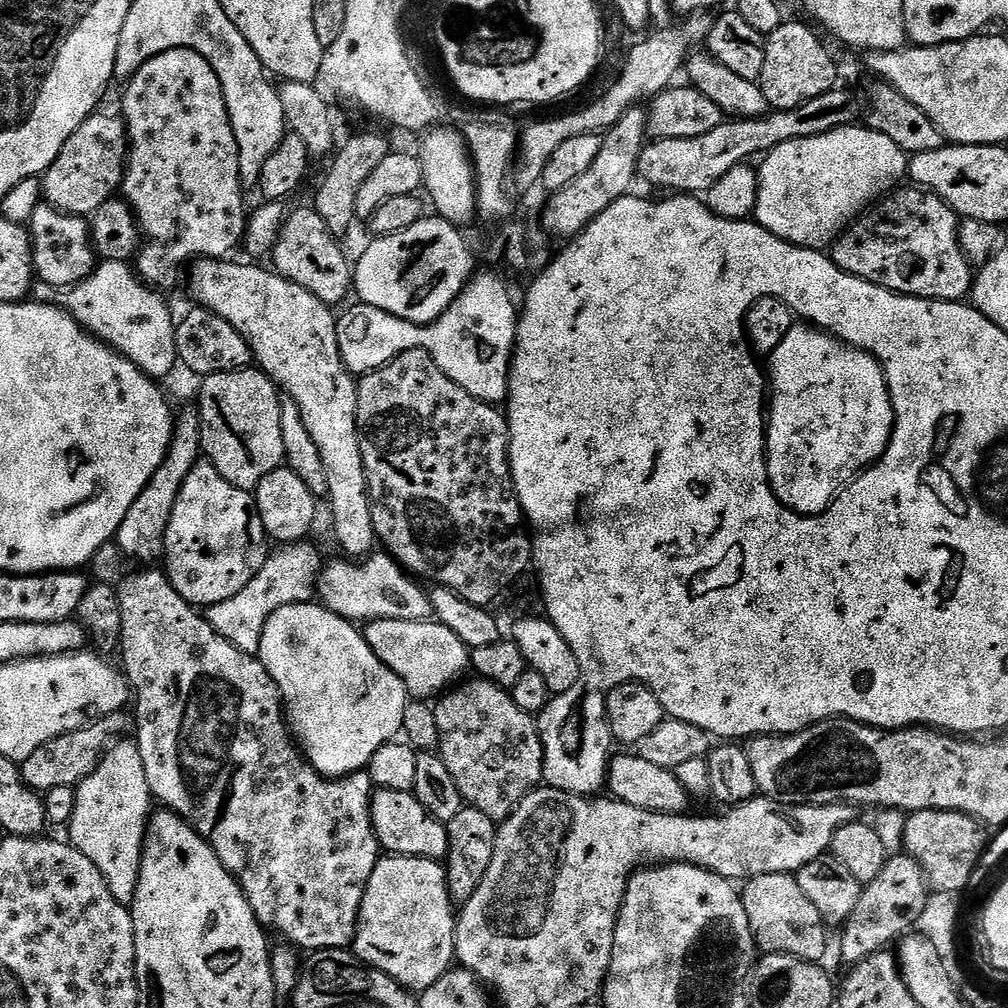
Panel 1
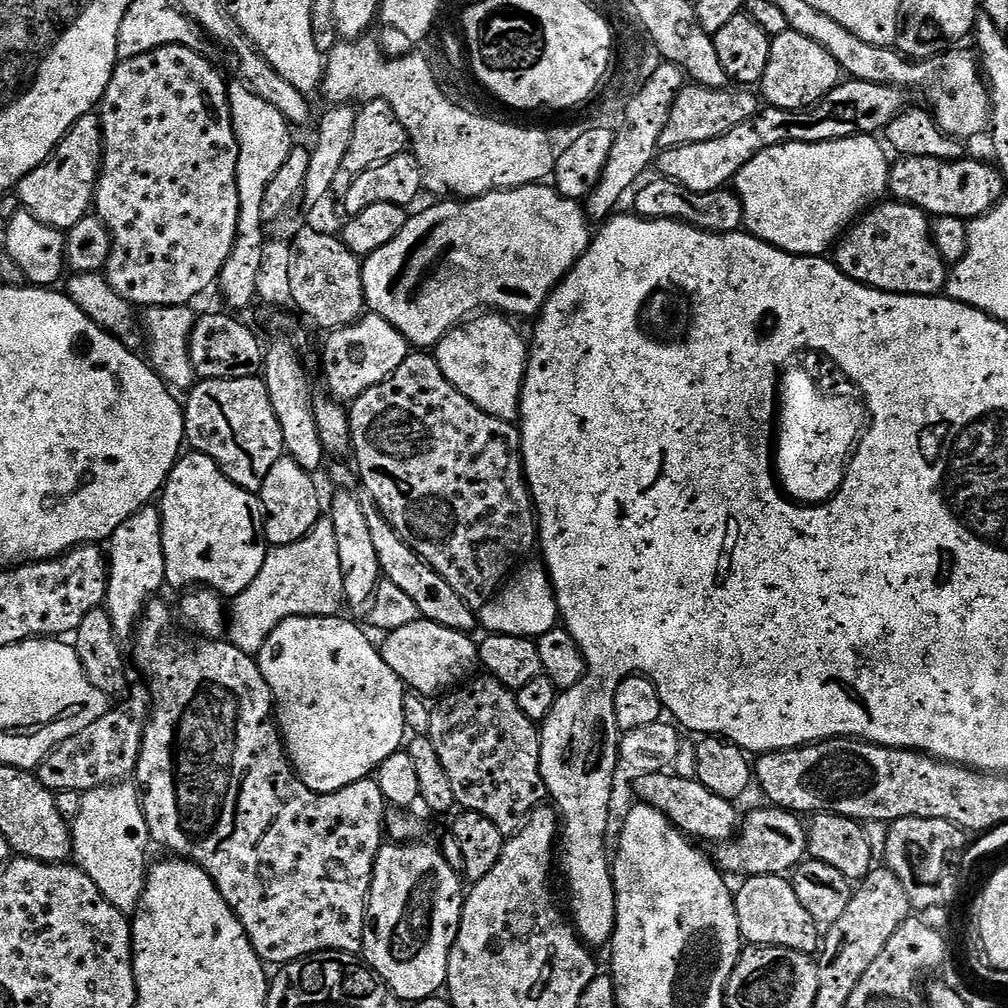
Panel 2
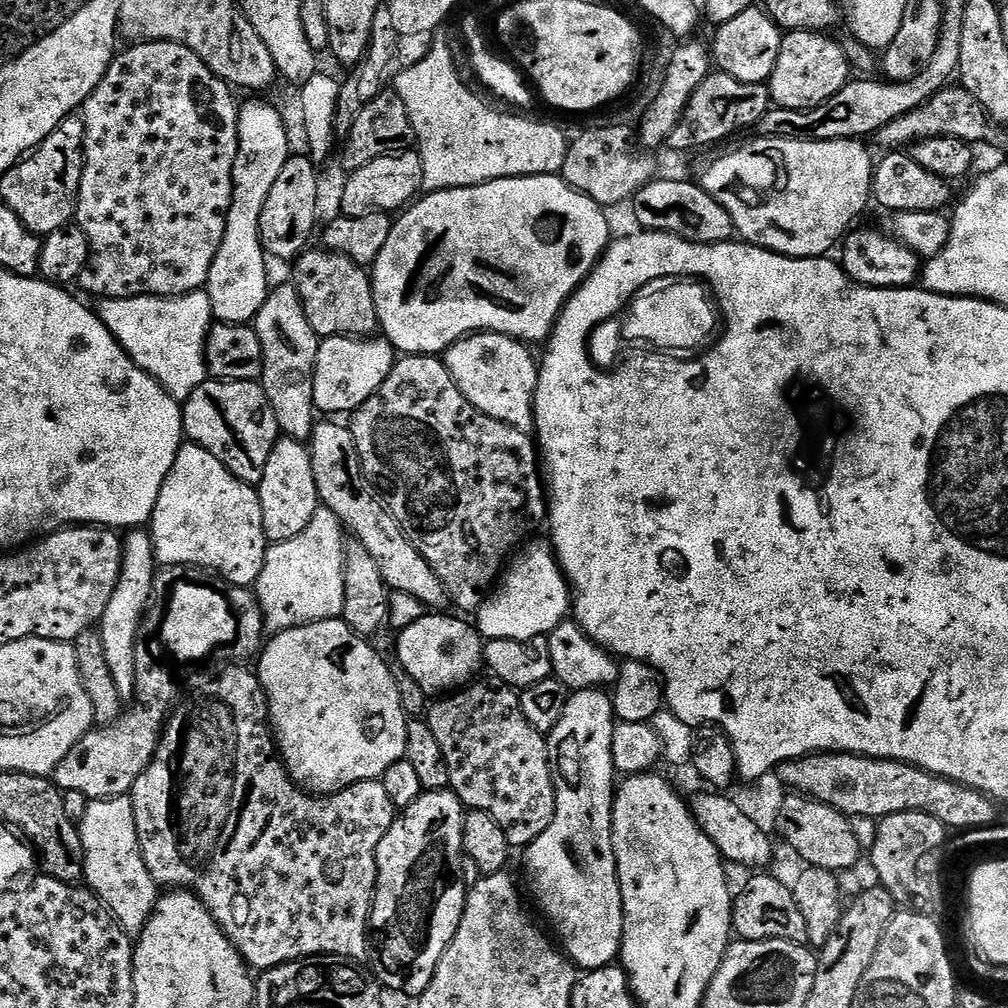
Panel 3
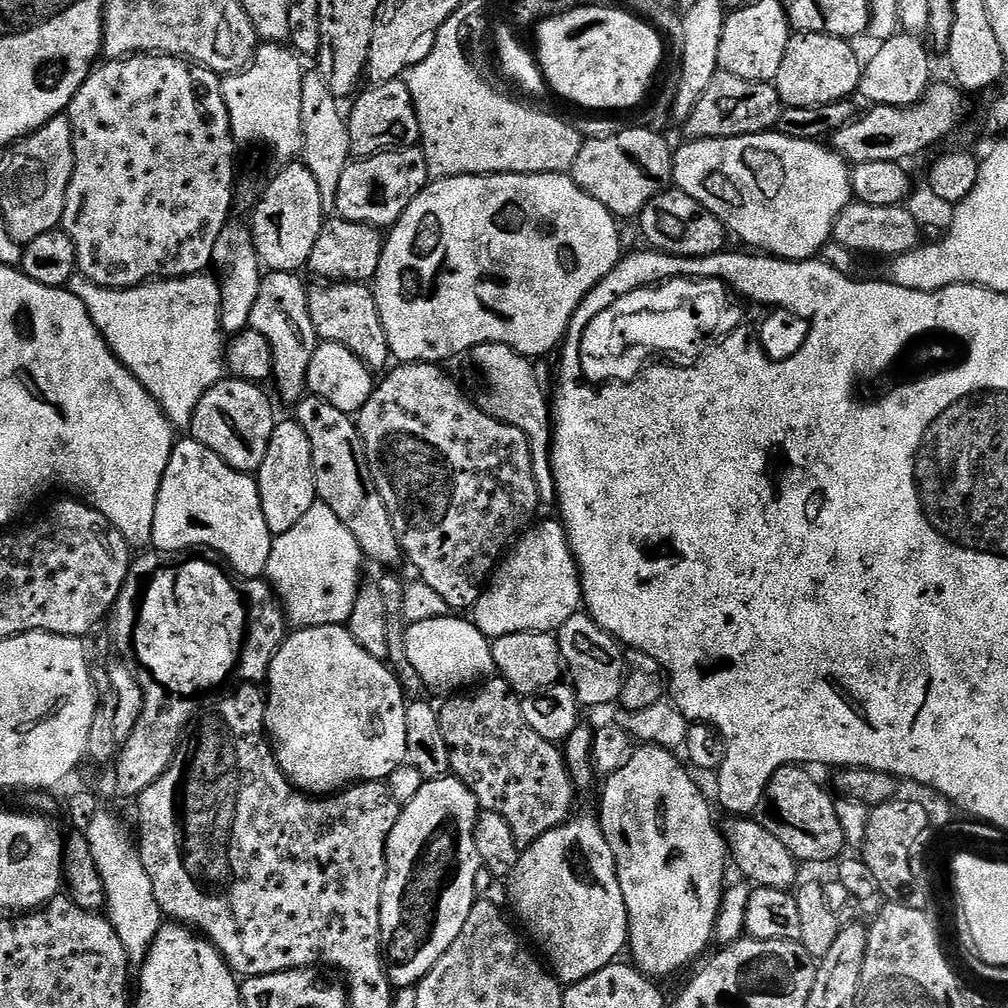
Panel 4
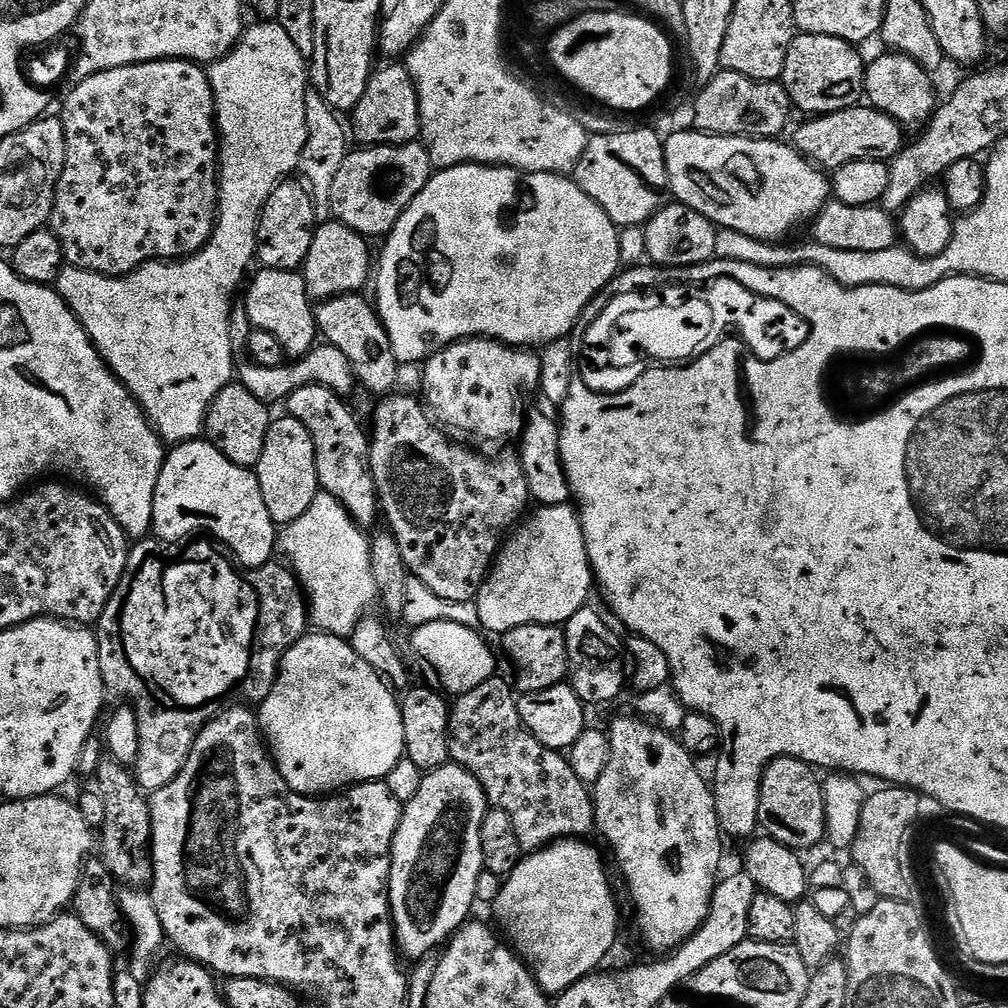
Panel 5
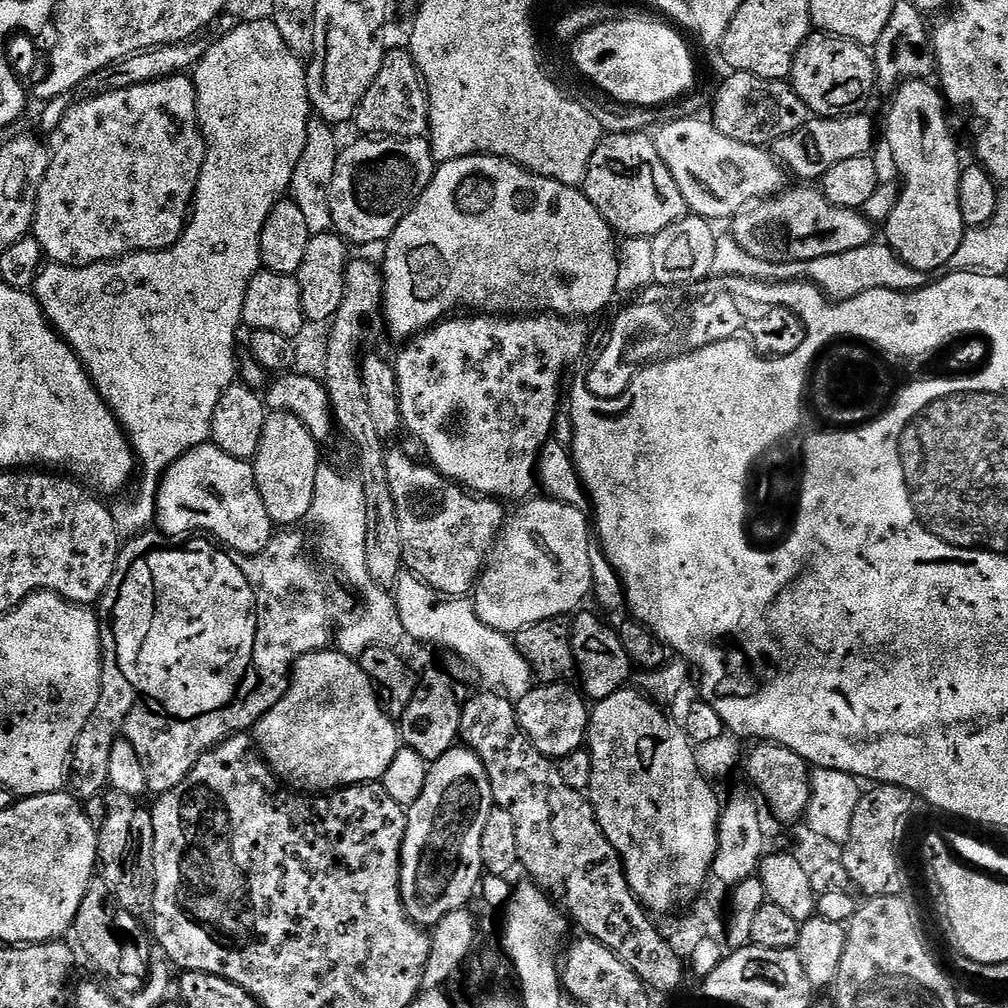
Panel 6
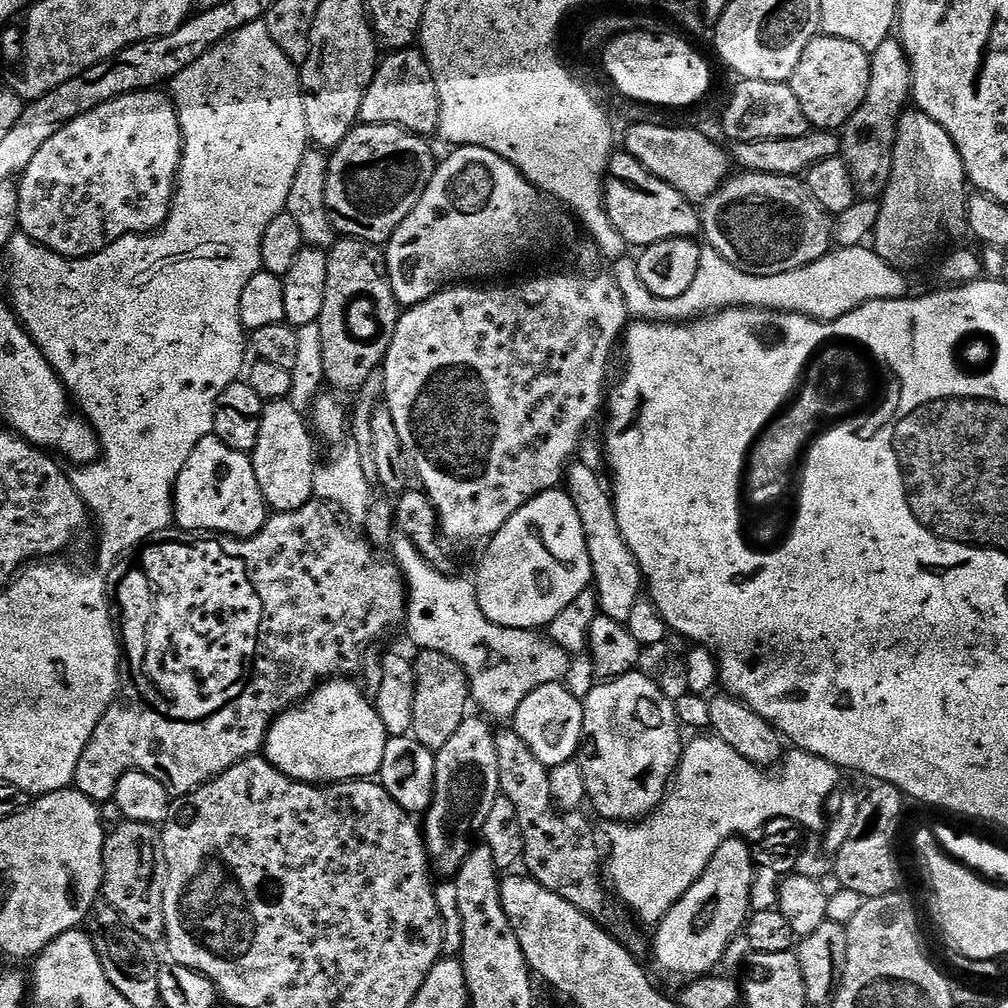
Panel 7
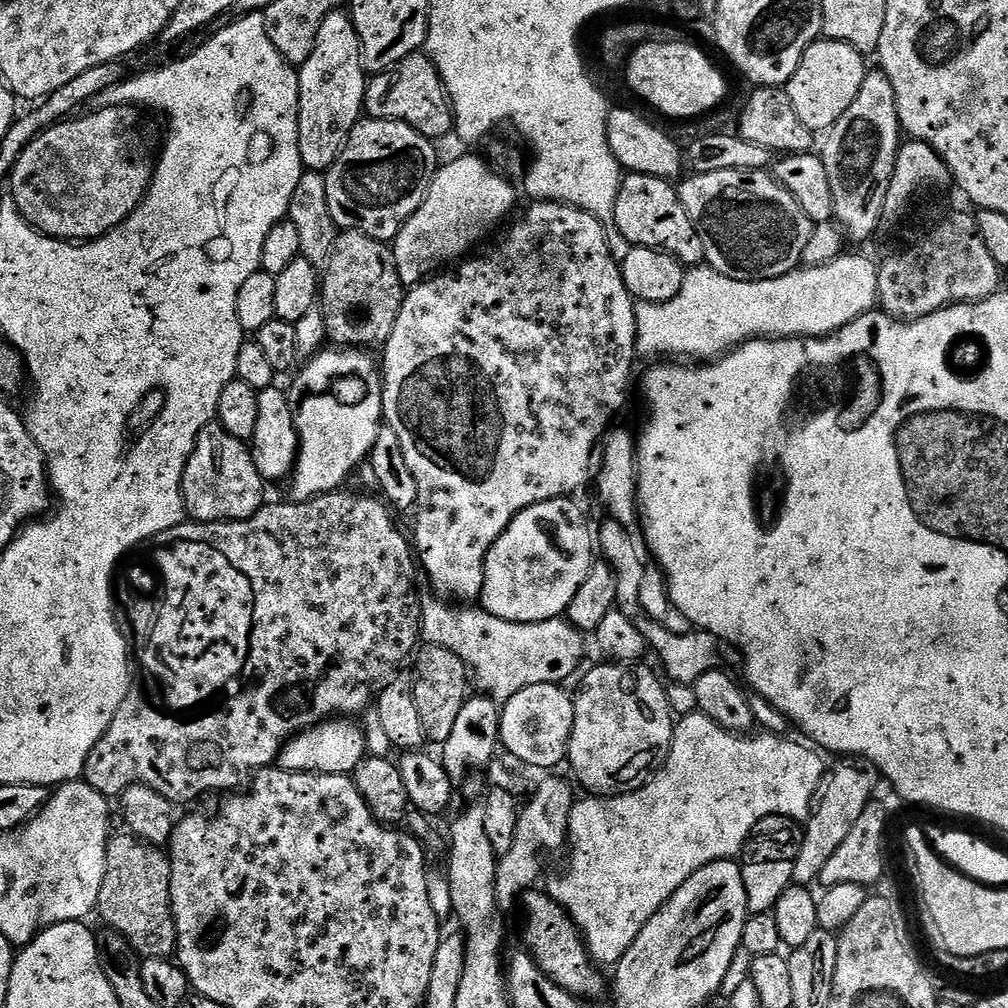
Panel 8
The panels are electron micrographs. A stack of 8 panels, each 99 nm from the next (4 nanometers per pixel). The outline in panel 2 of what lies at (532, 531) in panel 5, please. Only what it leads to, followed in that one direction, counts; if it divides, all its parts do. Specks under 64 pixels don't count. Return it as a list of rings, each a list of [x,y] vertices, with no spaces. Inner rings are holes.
[[[539,563],[527,564],[517,567],[504,587],[486,602],[486,606],[478,609],[478,624],[481,629],[485,628],[485,633],[539,638],[557,627],[560,607],[556,604],[556,591],[552,589],[548,569]]]

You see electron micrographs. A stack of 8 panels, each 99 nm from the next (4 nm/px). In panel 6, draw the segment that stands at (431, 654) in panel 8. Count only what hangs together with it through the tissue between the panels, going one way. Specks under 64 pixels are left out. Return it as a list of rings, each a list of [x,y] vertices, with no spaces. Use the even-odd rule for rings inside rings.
[[[443,667],[428,668],[419,673],[414,698],[398,720],[403,747],[422,754],[422,758],[429,762],[442,758],[447,751],[457,747],[462,722],[462,696],[456,693],[456,688],[457,681]]]

